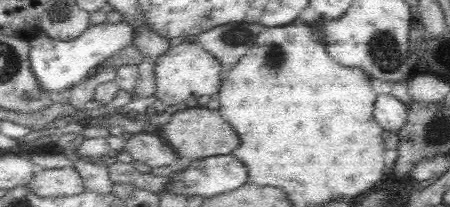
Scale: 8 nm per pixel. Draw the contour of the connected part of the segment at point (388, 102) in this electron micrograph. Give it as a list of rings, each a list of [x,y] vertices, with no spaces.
[[[377,95],[374,118],[384,132],[400,132],[408,120],[406,105],[393,96]]]

